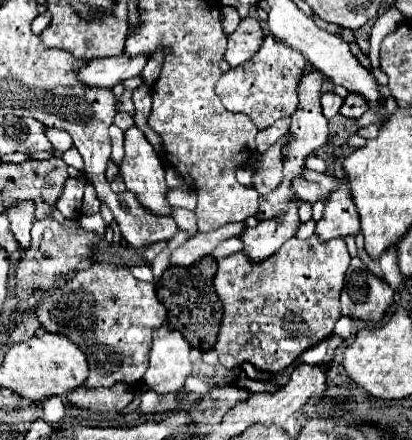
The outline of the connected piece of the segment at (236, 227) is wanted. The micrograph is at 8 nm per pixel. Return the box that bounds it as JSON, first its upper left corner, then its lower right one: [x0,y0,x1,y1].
[170,224,244,266]

